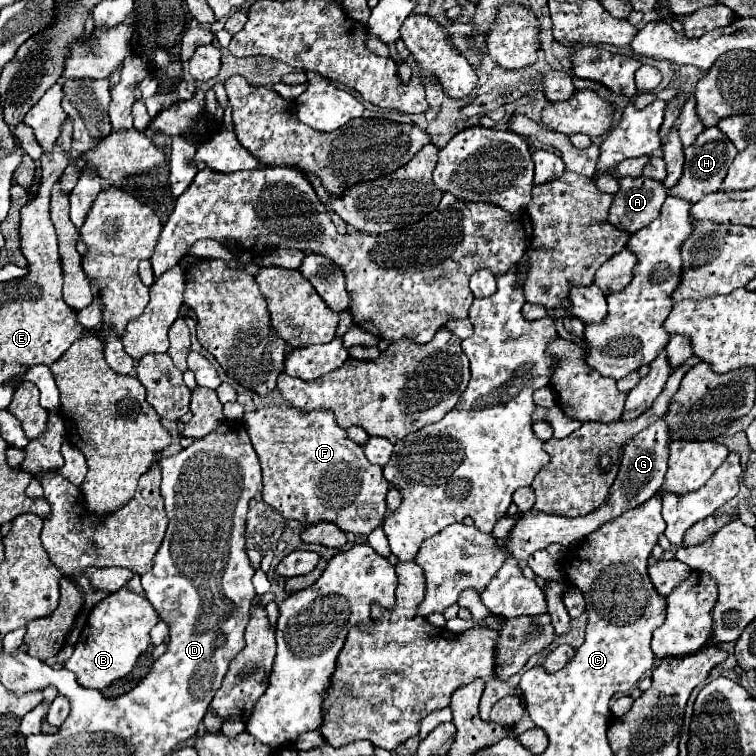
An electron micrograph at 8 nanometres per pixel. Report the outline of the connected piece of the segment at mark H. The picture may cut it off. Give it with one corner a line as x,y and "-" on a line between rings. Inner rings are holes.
717,127
705,129
697,137
697,141
691,147
685,149
685,169
683,169
683,177
667,193
669,195
675,195
675,197
681,197
681,199
687,199
691,203
697,203
701,197
705,197
709,193
715,193
715,191
721,191
723,177
727,175
727,169
731,167
735,155
737,155
737,149
727,139
725,133
721,133

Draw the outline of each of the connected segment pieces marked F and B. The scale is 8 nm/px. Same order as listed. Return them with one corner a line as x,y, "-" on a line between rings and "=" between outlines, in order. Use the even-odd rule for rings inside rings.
289,405
265,407
243,415
243,423
251,437
251,443
261,459
263,467
263,501
277,509
285,519
297,519
301,523
331,521
345,533
369,535
379,527
387,512
386,495
390,483
383,477
383,469
369,463
363,447
347,437
347,431
339,427
331,411
299,411
=
123,587
121,591
111,593
97,607
93,607
87,625
79,641
75,643
75,651
65,667
77,675
77,681
83,687
105,689
113,681
131,673
139,655
149,647
149,631
157,625
157,621
159,615
157,611
153,611
153,605
145,597

